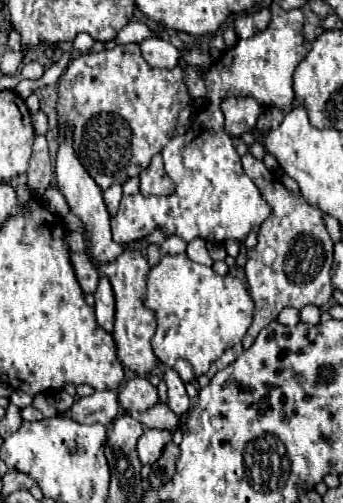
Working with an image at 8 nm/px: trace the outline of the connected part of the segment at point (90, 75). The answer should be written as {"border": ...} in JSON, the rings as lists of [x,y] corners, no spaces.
{"border":[[[119,44],[111,50],[87,52],[73,58],[59,80],[57,94],[57,120],[59,124],[73,128],[71,136],[75,156],[81,160],[87,174],[97,182],[101,190],[107,190],[111,184],[123,184],[125,180],[139,176],[139,172],[149,166],[151,158],[165,148],[175,132],[181,108],[189,104],[187,86],[183,82],[183,68],[151,68],[141,56],[139,44]]]}

